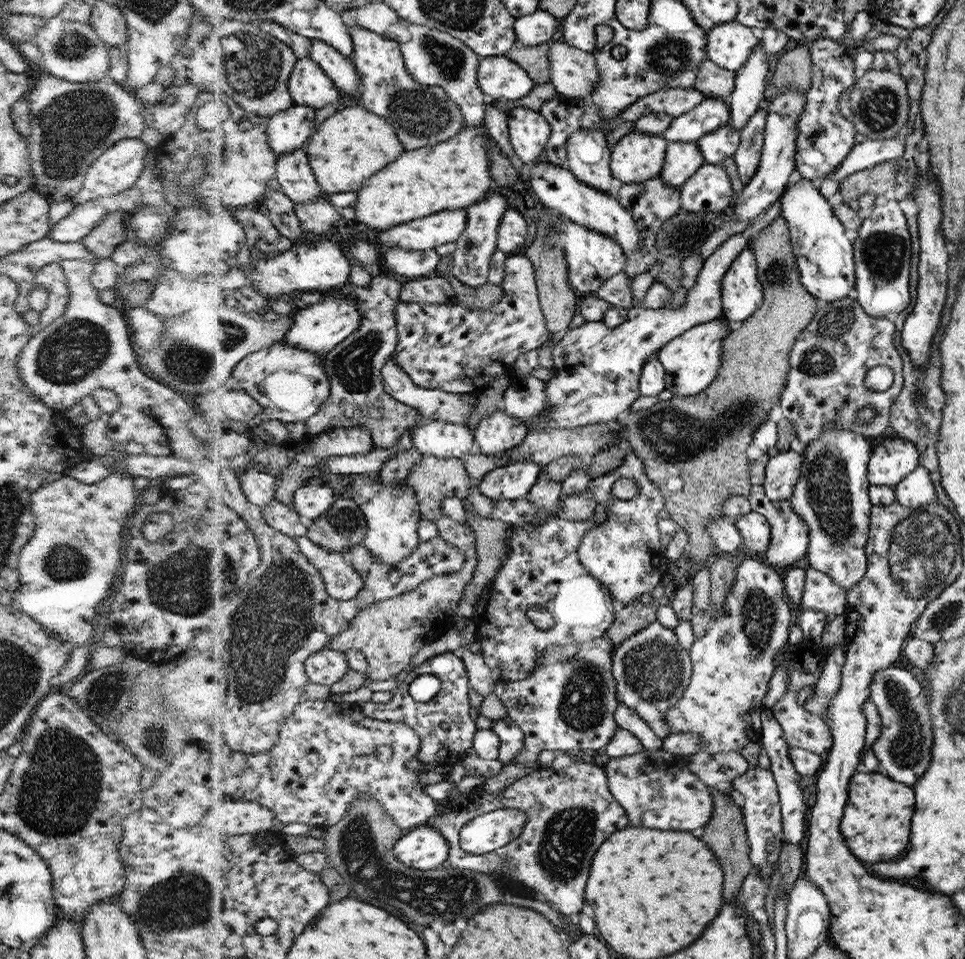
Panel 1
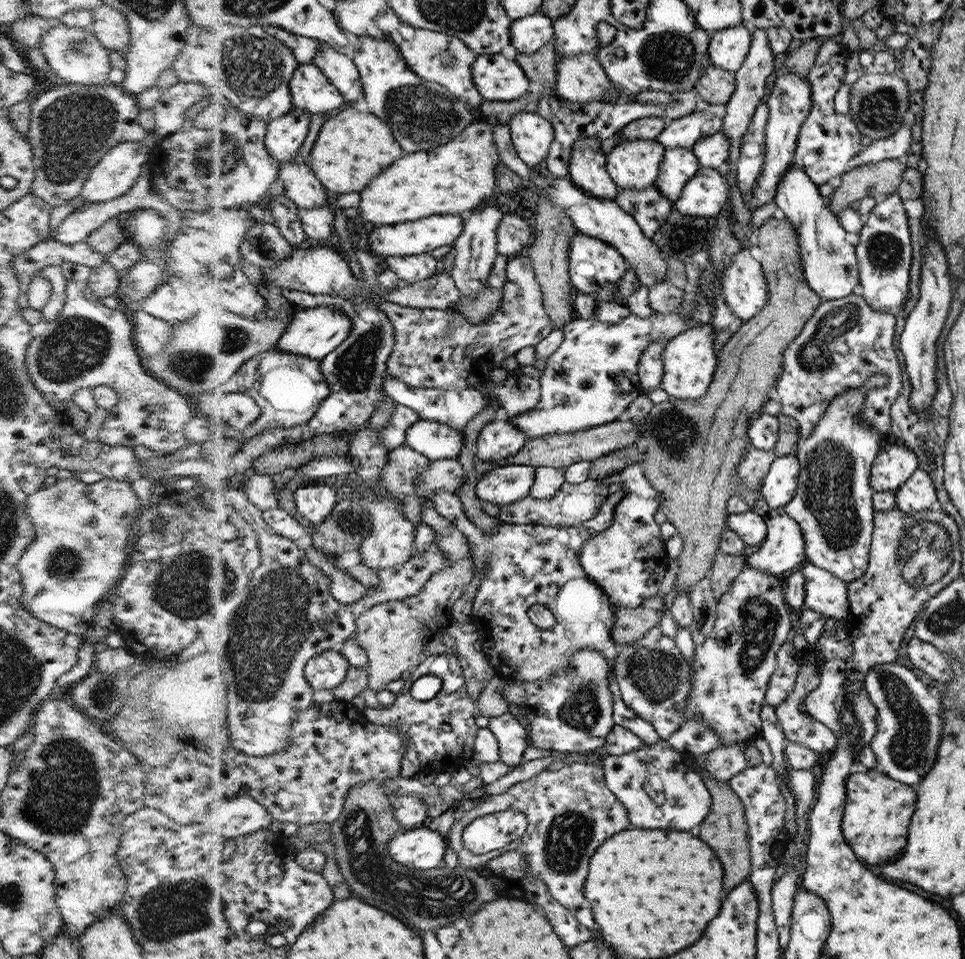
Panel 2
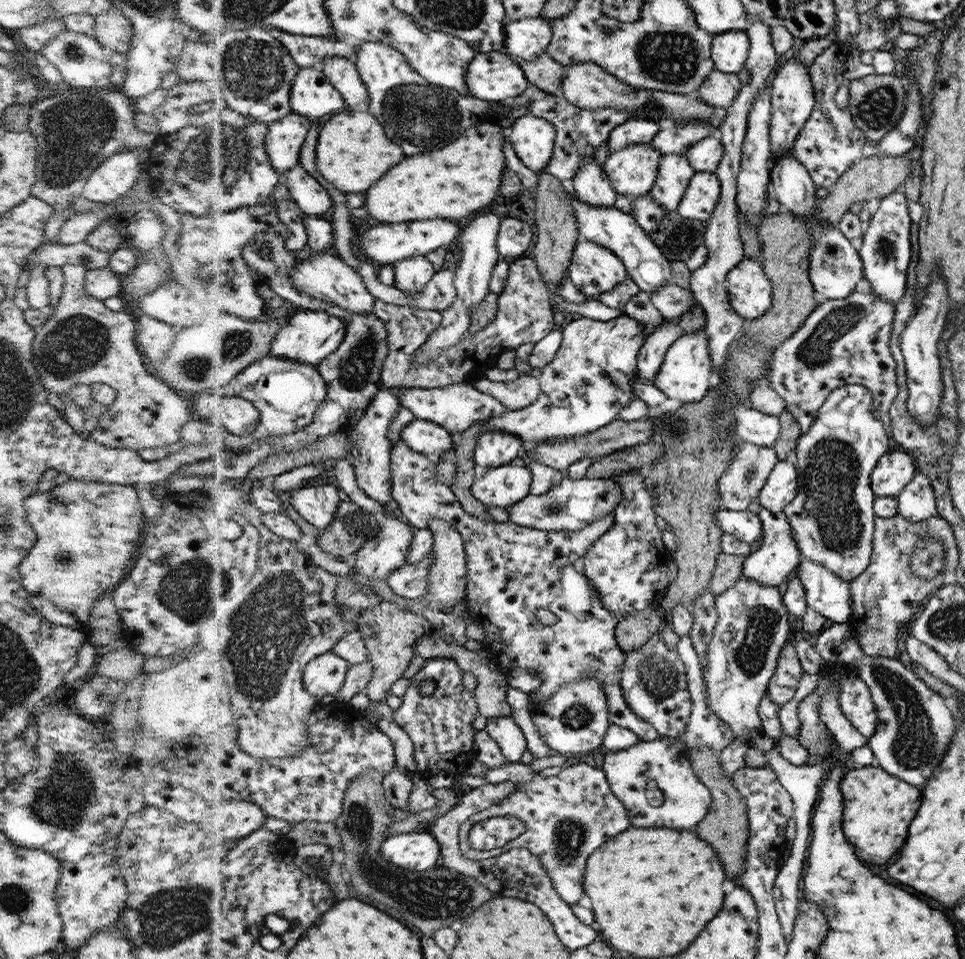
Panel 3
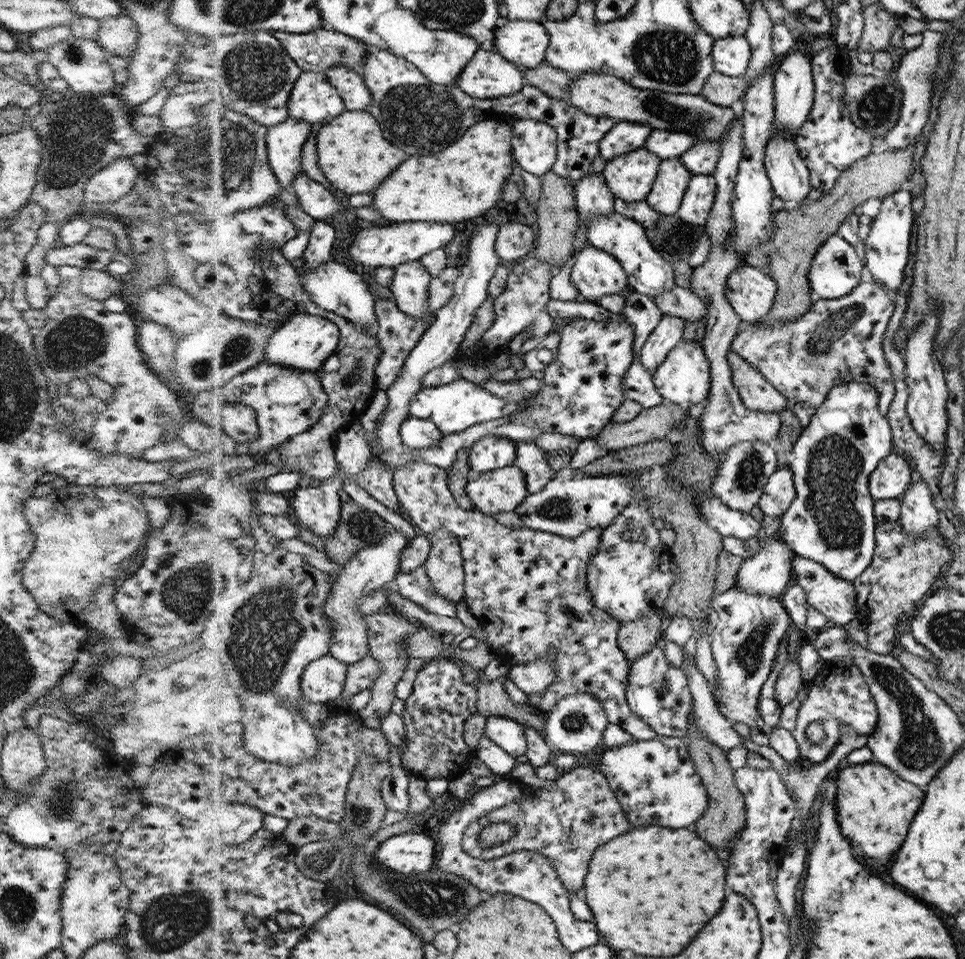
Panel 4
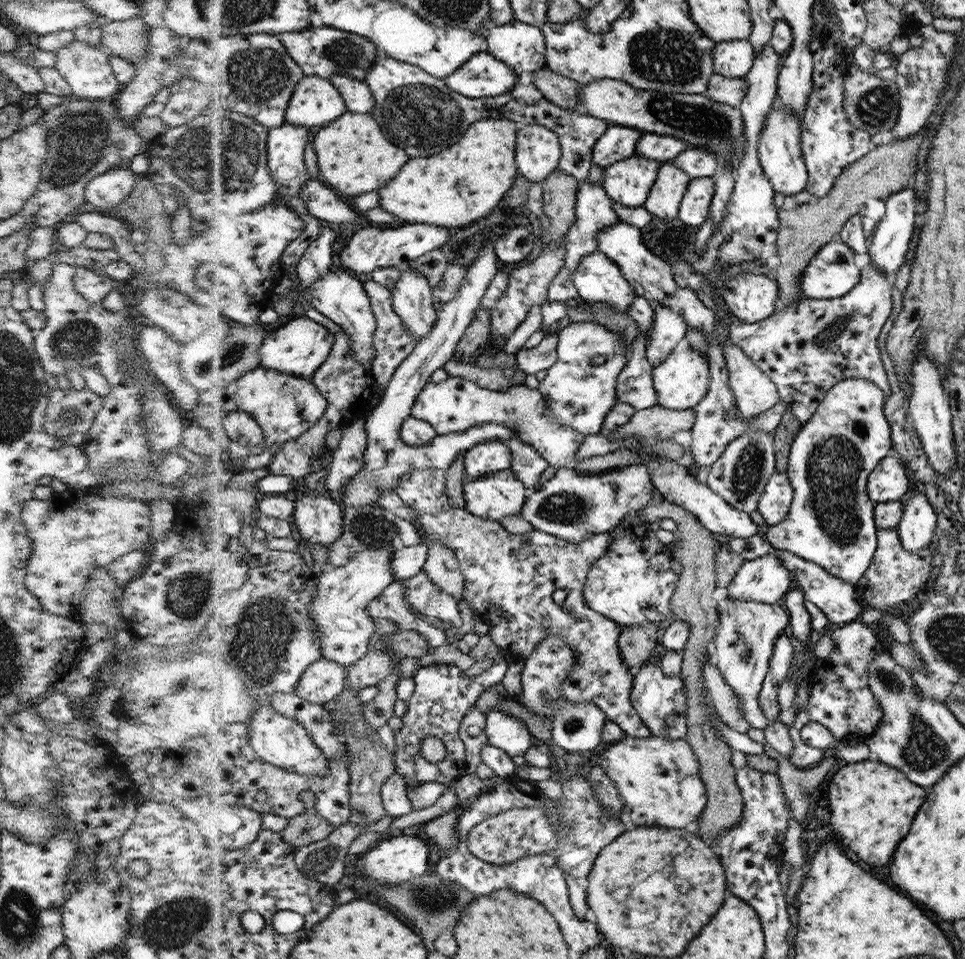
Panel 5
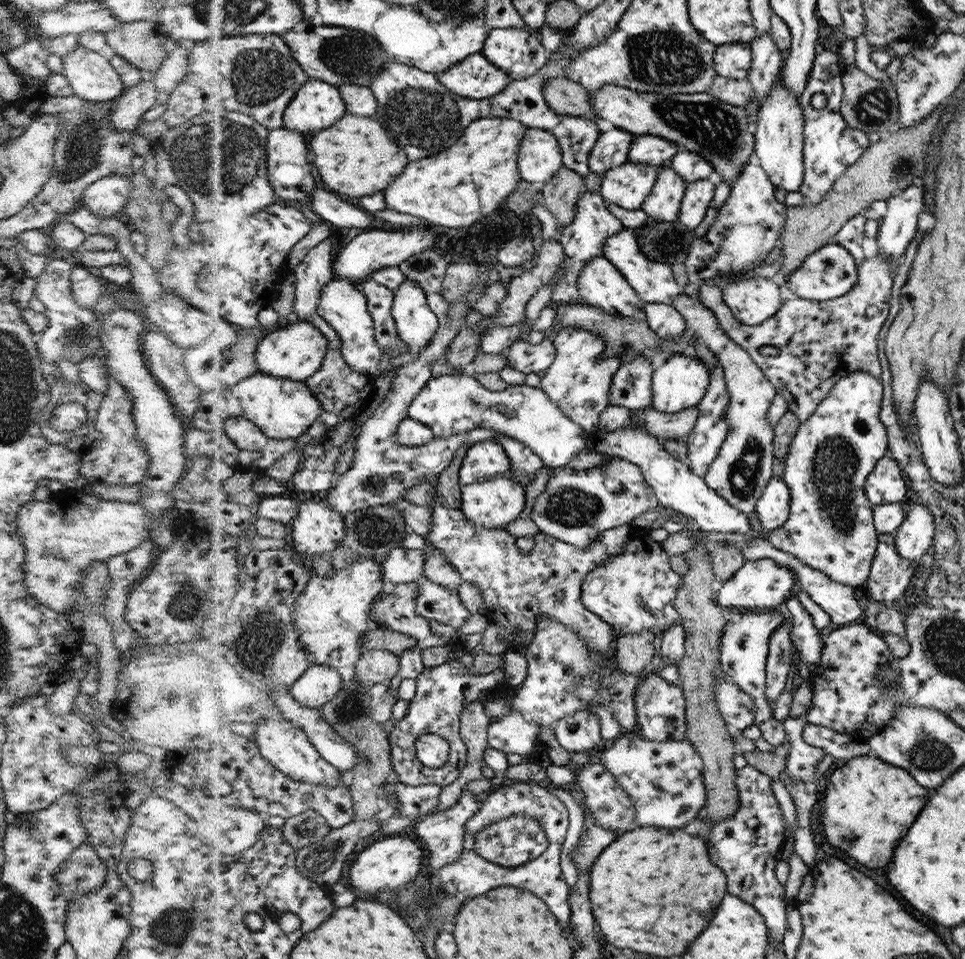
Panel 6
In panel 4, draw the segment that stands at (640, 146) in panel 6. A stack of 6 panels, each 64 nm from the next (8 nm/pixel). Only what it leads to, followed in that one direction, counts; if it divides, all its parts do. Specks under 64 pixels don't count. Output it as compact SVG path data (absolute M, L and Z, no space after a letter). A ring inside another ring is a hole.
M653 130L646 139L643 147L656 156L664 159L680 157L692 145L698 142L695 134L689 132L668 132L667 130Z

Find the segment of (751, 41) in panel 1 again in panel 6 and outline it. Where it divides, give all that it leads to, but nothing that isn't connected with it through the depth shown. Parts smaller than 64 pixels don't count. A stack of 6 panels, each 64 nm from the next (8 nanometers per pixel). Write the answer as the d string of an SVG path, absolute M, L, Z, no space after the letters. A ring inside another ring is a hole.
M750 43L724 44L717 47L714 61L720 76L742 80L751 72L754 54Z

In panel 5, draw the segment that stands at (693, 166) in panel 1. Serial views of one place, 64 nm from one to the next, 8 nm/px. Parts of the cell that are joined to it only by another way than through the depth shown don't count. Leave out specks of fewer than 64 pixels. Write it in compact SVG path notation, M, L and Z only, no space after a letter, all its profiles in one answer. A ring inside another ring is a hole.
M663 162L658 172L655 186L652 187L644 208L654 217L677 218L683 196L690 186L691 177L673 162Z

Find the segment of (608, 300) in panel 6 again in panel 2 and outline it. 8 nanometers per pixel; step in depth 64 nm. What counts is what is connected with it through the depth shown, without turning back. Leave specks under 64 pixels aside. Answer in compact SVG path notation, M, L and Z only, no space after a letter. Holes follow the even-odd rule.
M579 230L569 240L569 283L581 293L594 295L613 282L619 282L628 271L628 264L618 249L599 238L586 236Z

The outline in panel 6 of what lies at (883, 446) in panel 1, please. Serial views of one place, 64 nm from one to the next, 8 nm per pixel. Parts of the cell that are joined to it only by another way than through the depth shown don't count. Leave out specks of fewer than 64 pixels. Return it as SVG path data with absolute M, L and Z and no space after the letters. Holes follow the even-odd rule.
M884 456L867 476L866 490L873 506L905 503L908 485L899 464L892 457Z

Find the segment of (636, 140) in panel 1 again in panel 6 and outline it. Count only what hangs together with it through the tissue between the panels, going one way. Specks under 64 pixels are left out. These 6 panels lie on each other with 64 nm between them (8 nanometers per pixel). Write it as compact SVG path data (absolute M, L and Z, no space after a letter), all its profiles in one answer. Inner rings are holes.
M624 162L605 172L599 192L607 203L628 210L638 210L657 182L658 169L659 167L652 165Z

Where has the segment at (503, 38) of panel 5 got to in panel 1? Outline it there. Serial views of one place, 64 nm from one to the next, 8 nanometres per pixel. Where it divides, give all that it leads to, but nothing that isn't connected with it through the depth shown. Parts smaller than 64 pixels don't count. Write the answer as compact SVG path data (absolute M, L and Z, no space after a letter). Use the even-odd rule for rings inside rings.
M538 10L515 20L518 42L524 46L537 46L551 40L556 33L556 18L544 10Z

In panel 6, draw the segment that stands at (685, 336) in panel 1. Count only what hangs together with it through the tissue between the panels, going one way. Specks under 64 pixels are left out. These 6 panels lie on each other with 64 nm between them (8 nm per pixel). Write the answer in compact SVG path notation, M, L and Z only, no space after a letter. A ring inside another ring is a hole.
M683 354L670 357L652 374L652 406L658 412L677 414L696 407L705 396L709 386L710 372L701 360Z

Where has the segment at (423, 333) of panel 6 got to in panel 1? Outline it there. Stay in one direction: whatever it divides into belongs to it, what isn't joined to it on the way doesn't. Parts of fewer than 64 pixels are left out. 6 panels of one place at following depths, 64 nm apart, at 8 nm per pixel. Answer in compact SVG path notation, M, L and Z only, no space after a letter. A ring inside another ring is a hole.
M388 246L383 250L383 260L387 262L388 268L408 278L428 278L435 274L441 254L434 250L406 250L399 246Z

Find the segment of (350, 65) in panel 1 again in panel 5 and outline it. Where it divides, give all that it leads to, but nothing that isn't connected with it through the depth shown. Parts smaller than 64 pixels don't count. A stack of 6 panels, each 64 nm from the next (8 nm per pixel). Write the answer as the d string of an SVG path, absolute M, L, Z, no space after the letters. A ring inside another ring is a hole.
M336 74L332 82L343 93L350 111L372 113L377 106L377 98L372 87L366 81L345 74Z

